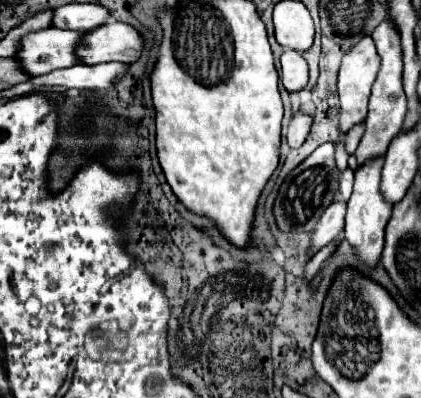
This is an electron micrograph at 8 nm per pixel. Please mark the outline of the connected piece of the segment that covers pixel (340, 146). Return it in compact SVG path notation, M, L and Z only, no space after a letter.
M343 134L343 138L337 142L337 166L339 166L339 170L343 172L345 170L345 166L347 166L347 158L349 158L349 152L345 150L345 136L347 134Z

